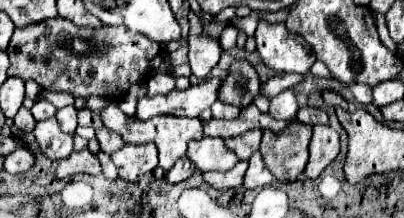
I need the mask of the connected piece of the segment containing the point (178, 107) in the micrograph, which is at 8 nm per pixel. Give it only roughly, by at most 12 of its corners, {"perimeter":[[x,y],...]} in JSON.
{"perimeter":[[224,78],[142,98],[136,116],[198,116],[218,100]]}

